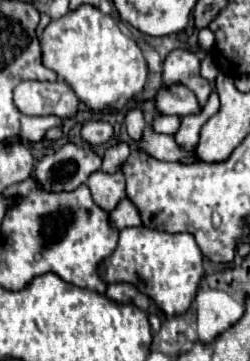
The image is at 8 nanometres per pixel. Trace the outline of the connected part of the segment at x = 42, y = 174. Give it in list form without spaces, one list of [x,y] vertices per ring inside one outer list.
[[[65,144],[53,154],[45,154],[33,170],[33,178],[45,192],[73,192],[101,168],[101,158],[91,150]]]

